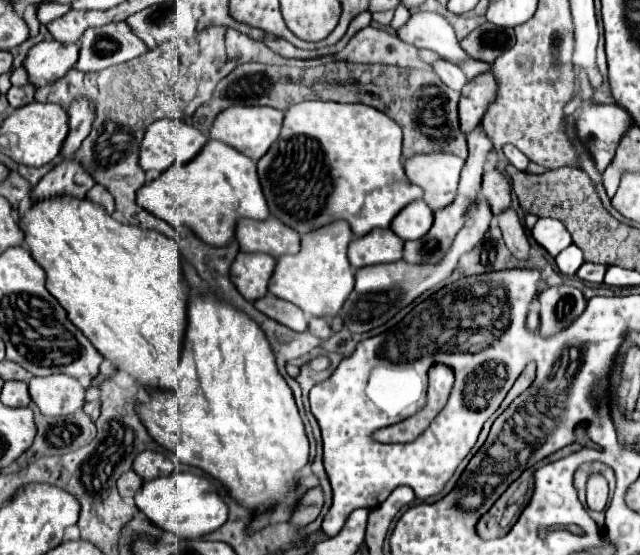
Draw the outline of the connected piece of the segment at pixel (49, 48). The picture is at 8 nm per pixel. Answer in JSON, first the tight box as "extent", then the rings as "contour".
{"extent":[24,42,78,86],"contour":[[[40,42],[30,48],[24,58],[24,70],[28,72],[28,82],[36,86],[38,80],[44,84],[52,84],[64,78],[78,60],[78,44],[62,44],[62,42]]]}

